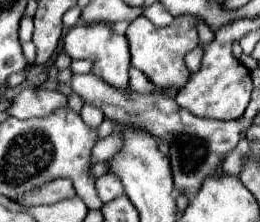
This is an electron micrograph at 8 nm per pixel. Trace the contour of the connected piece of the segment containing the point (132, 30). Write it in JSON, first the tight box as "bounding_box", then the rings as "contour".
{"bounding_box":[127,16,199,88],"contour":[[[139,16],[137,20],[133,20],[127,28],[127,40],[129,40],[129,50],[131,50],[131,64],[135,68],[139,68],[141,72],[147,74],[147,78],[157,86],[157,88],[165,88],[165,86],[175,86],[175,88],[183,88],[187,78],[189,78],[189,70],[183,62],[185,54],[193,48],[197,48],[199,38],[197,38],[197,28],[195,28],[195,16],[177,16],[173,20],[171,26],[165,28],[157,28],[153,26],[151,20],[147,20],[145,16]]]}

